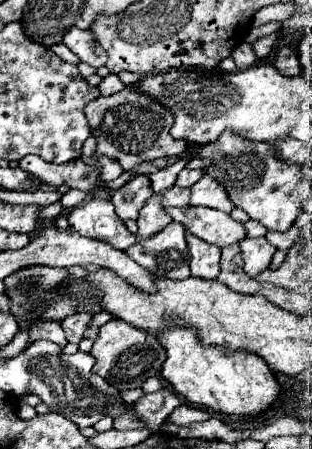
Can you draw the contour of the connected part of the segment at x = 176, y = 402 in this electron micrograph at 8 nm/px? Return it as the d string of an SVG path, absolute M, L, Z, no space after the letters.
M162 387L156 393L144 395L140 401L134 403L134 407L138 409L140 421L144 421L156 433L160 429L160 425L166 421L166 417L182 403L186 403L186 401L180 395L176 395L168 387Z

